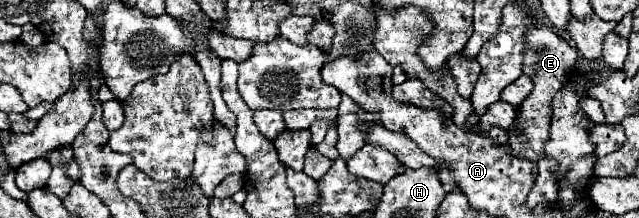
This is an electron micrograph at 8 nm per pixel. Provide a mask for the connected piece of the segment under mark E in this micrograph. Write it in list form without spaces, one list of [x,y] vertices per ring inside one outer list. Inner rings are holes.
[[[536,25],[534,29],[530,29],[530,37],[526,37],[526,41],[530,41],[530,49],[526,49],[526,57],[524,57],[524,75],[532,77],[534,81],[534,89],[530,93],[530,97],[526,97],[526,101],[520,105],[520,113],[518,113],[518,123],[524,125],[524,133],[522,135],[510,135],[510,149],[512,155],[518,159],[528,159],[534,165],[534,175],[538,175],[538,161],[544,157],[544,143],[548,141],[548,127],[550,127],[550,105],[554,95],[562,89],[562,85],[572,77],[572,67],[578,59],[576,49],[570,47],[568,41],[564,41],[562,37],[558,37],[556,33],[552,33],[552,29],[548,25]]]

